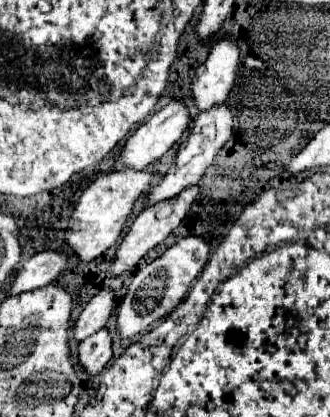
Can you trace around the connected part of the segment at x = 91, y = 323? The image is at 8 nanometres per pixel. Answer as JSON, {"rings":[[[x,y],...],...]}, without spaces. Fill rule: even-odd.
{"rings":[[[100,290],[100,294],[96,294],[78,316],[74,324],[74,340],[82,342],[84,338],[102,330],[110,318],[112,306],[114,306],[114,294],[110,290]]]}

